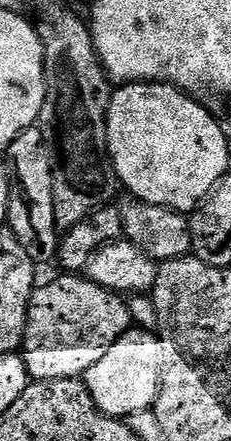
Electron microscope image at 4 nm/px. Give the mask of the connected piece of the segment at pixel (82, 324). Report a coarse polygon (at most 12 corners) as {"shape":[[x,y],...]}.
{"shape":[[86,276],[36,285],[21,355],[37,382],[82,379],[128,303]]}

